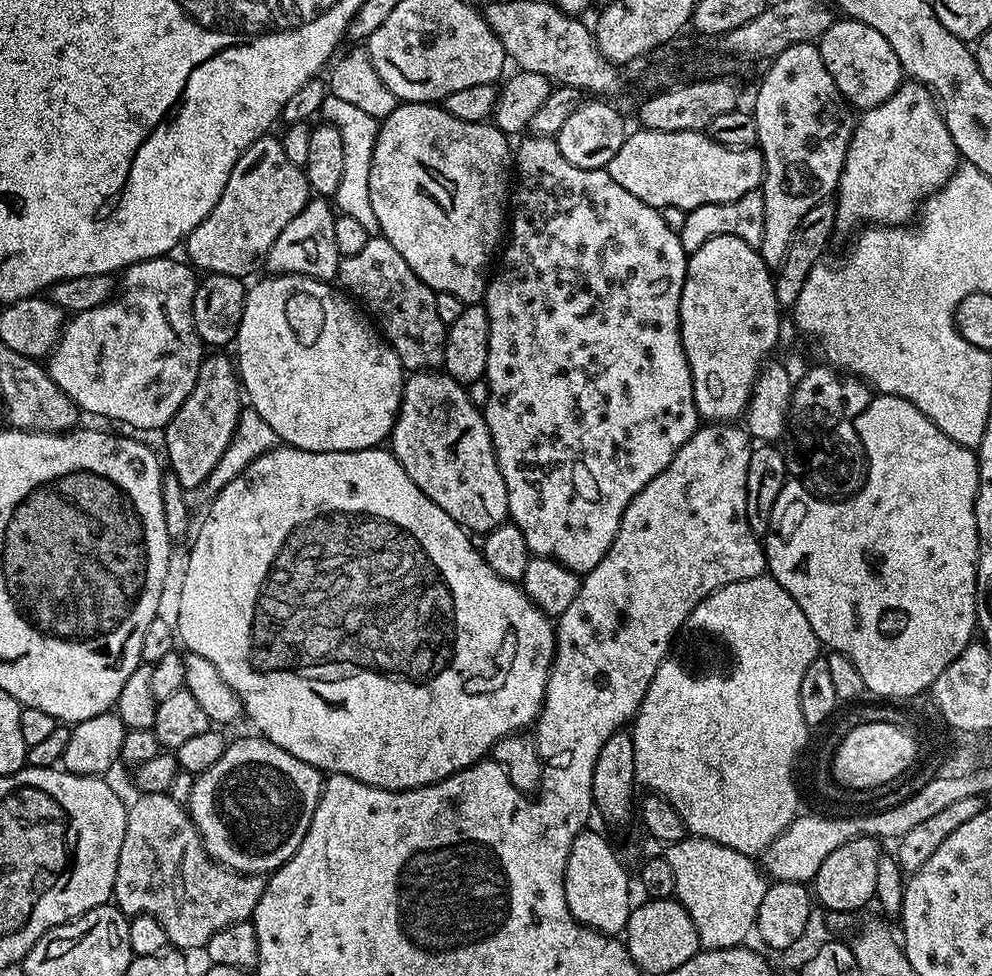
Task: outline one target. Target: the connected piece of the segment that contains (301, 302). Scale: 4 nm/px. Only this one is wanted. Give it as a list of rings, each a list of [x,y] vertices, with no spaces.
[[[269,275],[267,279],[260,280],[253,288],[251,285],[247,289],[248,297],[244,303],[242,326],[234,341],[240,383],[247,403],[254,410],[258,410],[262,418],[266,418],[266,422],[274,430],[277,441],[283,442],[289,448],[301,448],[307,452],[361,452],[367,448],[383,445],[391,437],[392,427],[400,414],[400,403],[404,393],[406,369],[401,366],[398,354],[394,354],[387,340],[383,339],[381,333],[374,327],[373,321],[343,291],[335,292],[331,288],[333,287],[331,283],[310,276]]]

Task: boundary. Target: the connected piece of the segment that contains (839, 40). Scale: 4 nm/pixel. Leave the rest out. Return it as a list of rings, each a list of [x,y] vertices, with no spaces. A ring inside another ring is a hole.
[[[847,18],[833,21],[820,36],[817,47],[839,92],[855,109],[863,110],[880,105],[903,83],[903,68],[890,42],[878,30],[865,23]]]

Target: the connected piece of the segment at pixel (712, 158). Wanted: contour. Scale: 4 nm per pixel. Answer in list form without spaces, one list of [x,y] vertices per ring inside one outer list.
[[[636,130],[636,133],[625,135],[622,146],[614,158],[610,158],[607,169],[610,178],[622,186],[622,190],[630,190],[634,198],[642,198],[650,206],[661,210],[680,208],[686,213],[691,208],[707,204],[734,202],[734,198],[742,198],[742,194],[757,191],[764,182],[764,155],[759,147],[727,148],[711,140],[704,132],[650,132]]]

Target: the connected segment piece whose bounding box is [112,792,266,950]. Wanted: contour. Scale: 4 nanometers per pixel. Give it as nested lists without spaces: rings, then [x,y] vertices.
[[[167,792],[136,797],[137,800],[131,801],[128,809],[126,838],[122,838],[122,854],[118,854],[118,870],[112,887],[116,907],[129,918],[140,916],[143,912],[158,918],[162,930],[166,930],[169,945],[180,950],[203,949],[211,936],[218,934],[218,930],[234,922],[251,920],[258,898],[262,898],[265,877],[232,872],[211,860],[187,807],[174,802]]]

